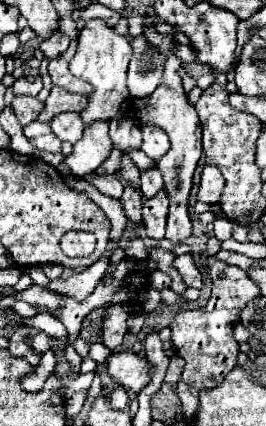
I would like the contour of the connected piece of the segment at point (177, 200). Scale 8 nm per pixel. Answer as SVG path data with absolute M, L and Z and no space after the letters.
M144 26L144 36L146 36L146 40L150 40L150 44L154 44L154 48L158 48L158 52L162 52L162 56L166 56L166 68L164 68L160 88L156 88L150 96L142 98L142 104L136 106L134 112L142 124L156 124L162 130L166 130L166 134L170 136L172 146L158 160L158 170L164 178L164 186L166 186L166 192L170 198L166 238L170 242L182 242L192 232L192 224L188 218L188 194L192 188L192 174L194 174L196 164L202 154L202 126L200 126L194 106L188 102L188 94L184 92L184 86L182 86L182 76L178 72L182 68L182 60L174 54L178 42L174 40L172 34L160 34L152 26Z

